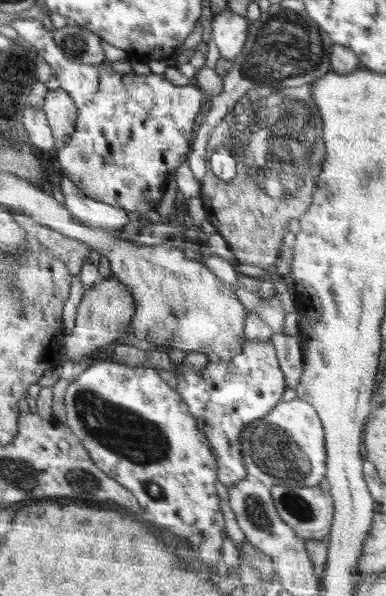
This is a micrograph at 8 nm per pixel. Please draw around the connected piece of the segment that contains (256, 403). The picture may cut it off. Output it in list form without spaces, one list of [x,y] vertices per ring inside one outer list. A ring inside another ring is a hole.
[[[271,340],[245,341],[244,349],[241,350],[241,353],[228,362],[213,363],[208,361],[198,370],[195,368],[189,368],[187,364],[177,363],[177,365],[175,365],[174,374],[175,377],[177,377],[177,391],[180,392],[184,398],[184,402],[191,408],[192,414],[196,416],[196,422],[199,424],[200,429],[205,432],[206,439],[209,441],[209,444],[212,445],[213,451],[216,452],[217,463],[219,463],[219,466],[217,467],[217,477],[221,480],[221,483],[223,483],[225,487],[231,487],[231,485],[239,483],[241,479],[245,479],[245,477],[247,477],[248,472],[248,468],[245,467],[244,462],[243,445],[240,441],[245,426],[249,426],[249,423],[255,422],[257,419],[264,418],[265,415],[271,411],[271,409],[275,409],[276,405],[279,403],[279,399],[281,399],[281,395],[283,395],[283,389],[285,389],[285,387],[283,387],[283,372],[279,369],[279,363],[277,363],[277,359],[275,359],[275,349],[273,349],[273,343],[271,343]]]

